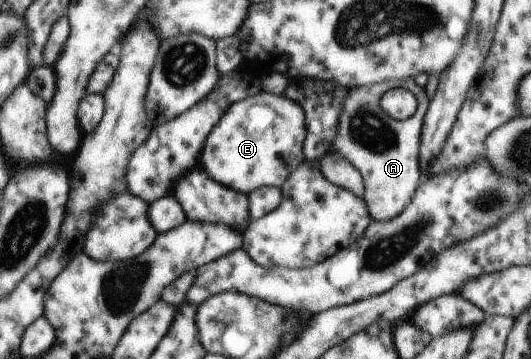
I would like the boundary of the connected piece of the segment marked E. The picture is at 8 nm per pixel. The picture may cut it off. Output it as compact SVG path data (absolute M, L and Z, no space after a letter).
M261 91L226 109L217 125L206 137L199 157L199 166L213 181L242 194L249 195L253 190L263 186L281 188L289 174L292 174L306 159L303 153L306 131L303 108L296 101L290 100L285 95L278 96Z

